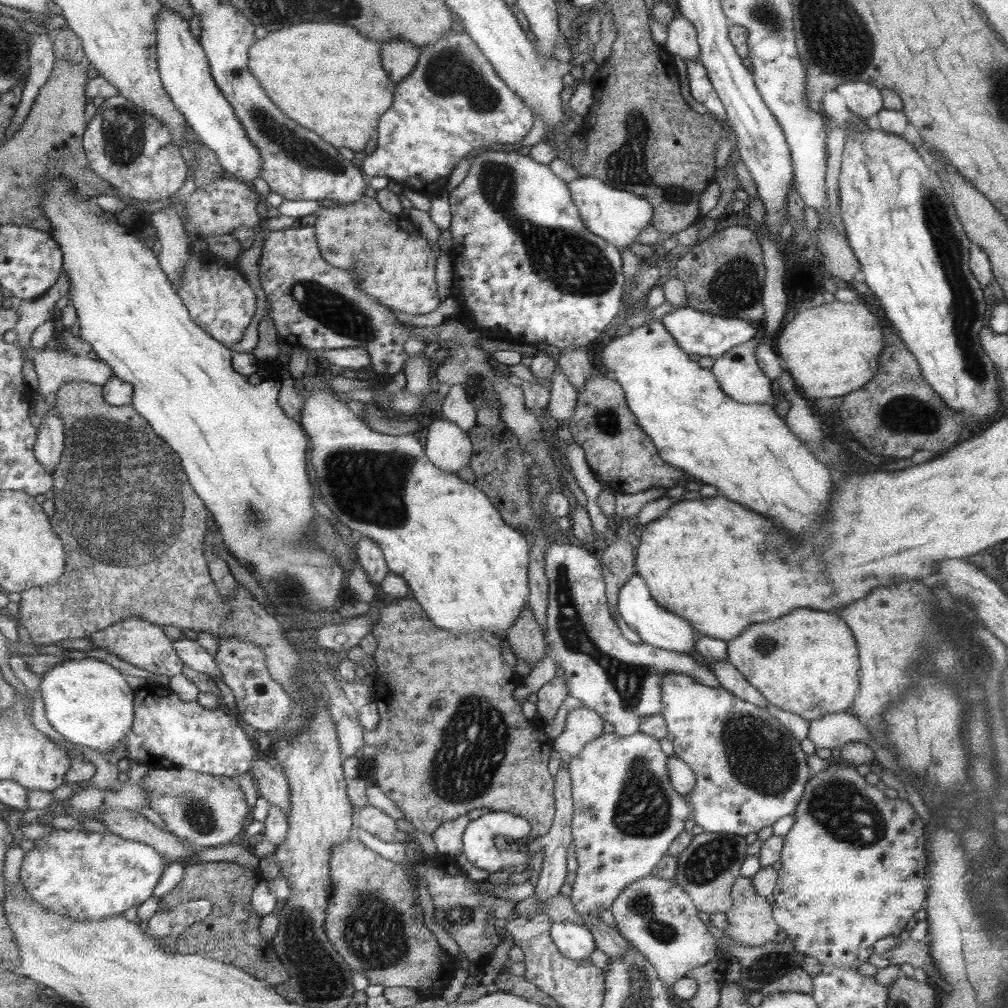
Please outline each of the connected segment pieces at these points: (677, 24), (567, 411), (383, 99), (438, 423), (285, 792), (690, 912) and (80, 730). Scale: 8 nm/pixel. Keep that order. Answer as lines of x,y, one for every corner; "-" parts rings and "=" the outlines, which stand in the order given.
675,16
666,25
667,37
664,49
671,55
680,56
684,60
697,60
699,47
696,41
696,30
683,16
=
556,368
555,372
552,373
549,382
550,397
546,411
550,418
559,424
567,422
573,416
577,394
559,368
=
307,22
273,32
265,40
259,37
250,50
250,69
262,82
267,96
273,98
285,114
291,114
295,122
303,122
309,130
323,134
323,138
337,148
344,146
354,152
363,152
369,140
378,134
379,118
394,105
398,87
383,68
381,50
383,46
379,42
369,42
353,26
=
445,417
433,420
424,443
431,462
449,474
457,474
461,468
469,466
474,455
470,433
=
260,758
254,760
250,770
255,781
258,796
265,797
269,804
275,804
285,812
285,816
291,814
291,789
286,773
281,774
272,758
=
651,874
627,885
610,906
615,929
630,946
633,946
633,949
643,953
651,963
654,963
658,978
669,988
669,992
674,982
686,976
694,968
707,964
717,952
717,940
713,940
714,935
707,932
705,924
697,916
695,907
693,899
678,883
=
87,656
65,658
42,677
40,691
46,717
57,733
70,743
97,750
104,757
112,754
134,725
138,693
131,690
125,675
107,662

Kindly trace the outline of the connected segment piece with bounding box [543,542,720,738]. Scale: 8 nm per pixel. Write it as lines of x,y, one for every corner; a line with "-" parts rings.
553,542
544,550
544,565
549,582
546,606
545,655
551,658
557,669
565,677
566,689
571,698
579,700
584,708
593,710
603,721
613,725
613,734
619,738
638,733
642,718
658,714
662,710
661,678
667,672
691,676
703,686
718,688
717,676
709,668
699,665
688,654
663,650
640,642
631,643
621,635
617,625
609,615
606,602
606,585
602,577
602,565
596,553
577,544
557,544

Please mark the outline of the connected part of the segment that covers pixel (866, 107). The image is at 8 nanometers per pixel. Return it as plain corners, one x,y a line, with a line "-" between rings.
855,81
843,83
834,89
844,98
846,107
861,119
867,119
882,109
882,95
878,87

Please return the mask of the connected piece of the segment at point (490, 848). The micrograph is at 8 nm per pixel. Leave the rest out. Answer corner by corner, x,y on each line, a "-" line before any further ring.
491,811
473,820
464,832
463,852
476,867
489,874
502,870
501,852
493,845
495,836
506,836
509,841
529,837
530,824
518,815

